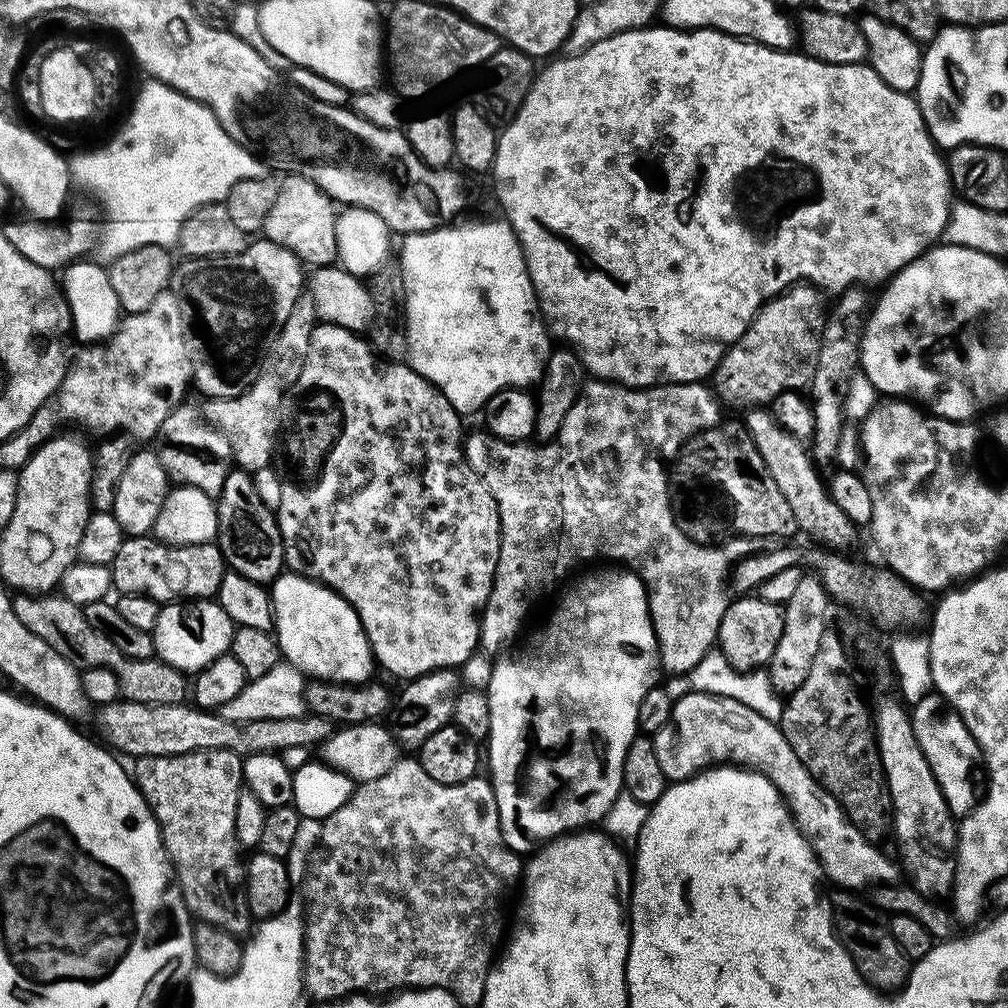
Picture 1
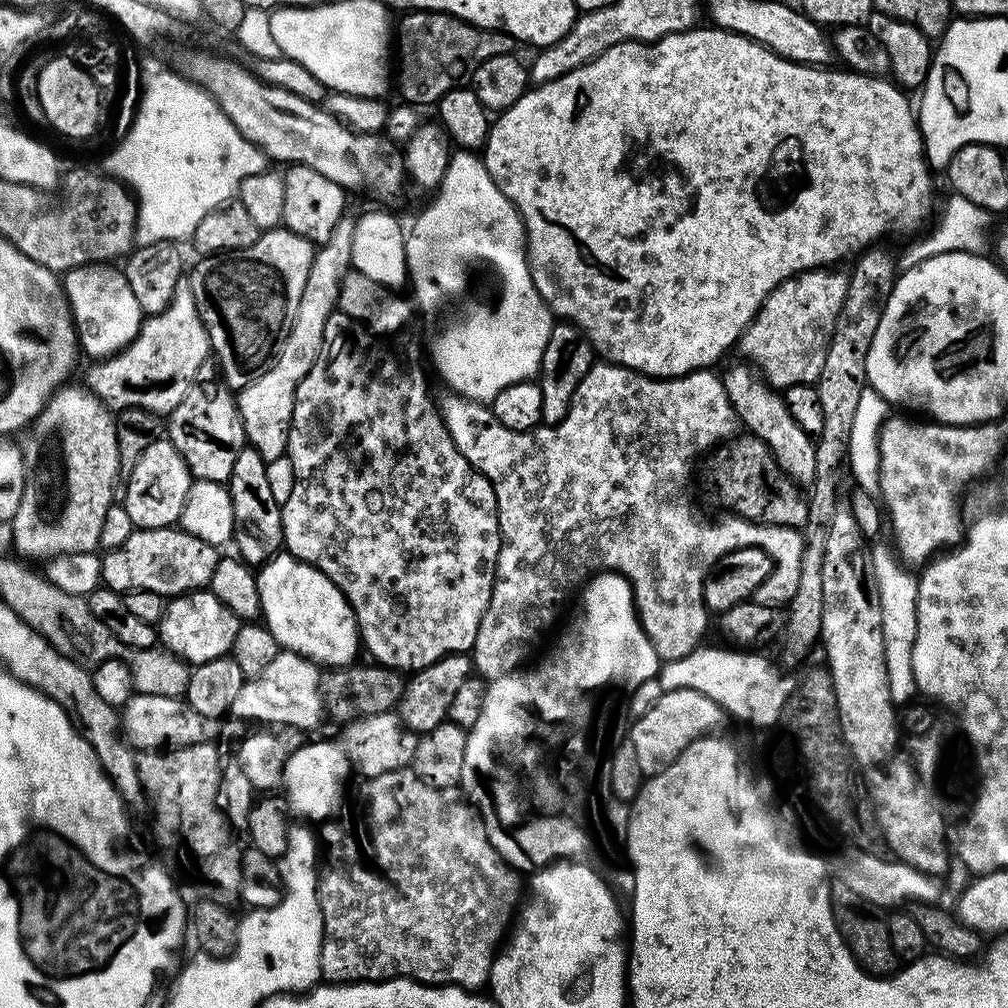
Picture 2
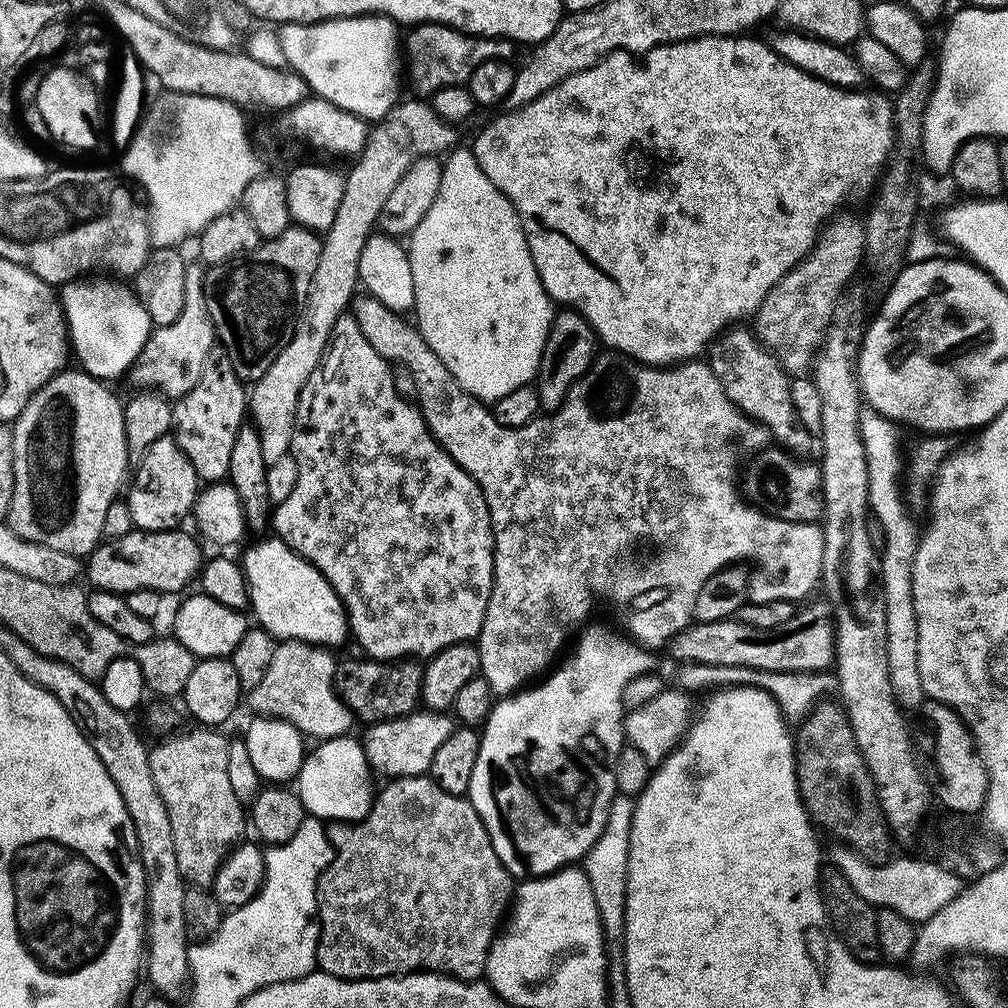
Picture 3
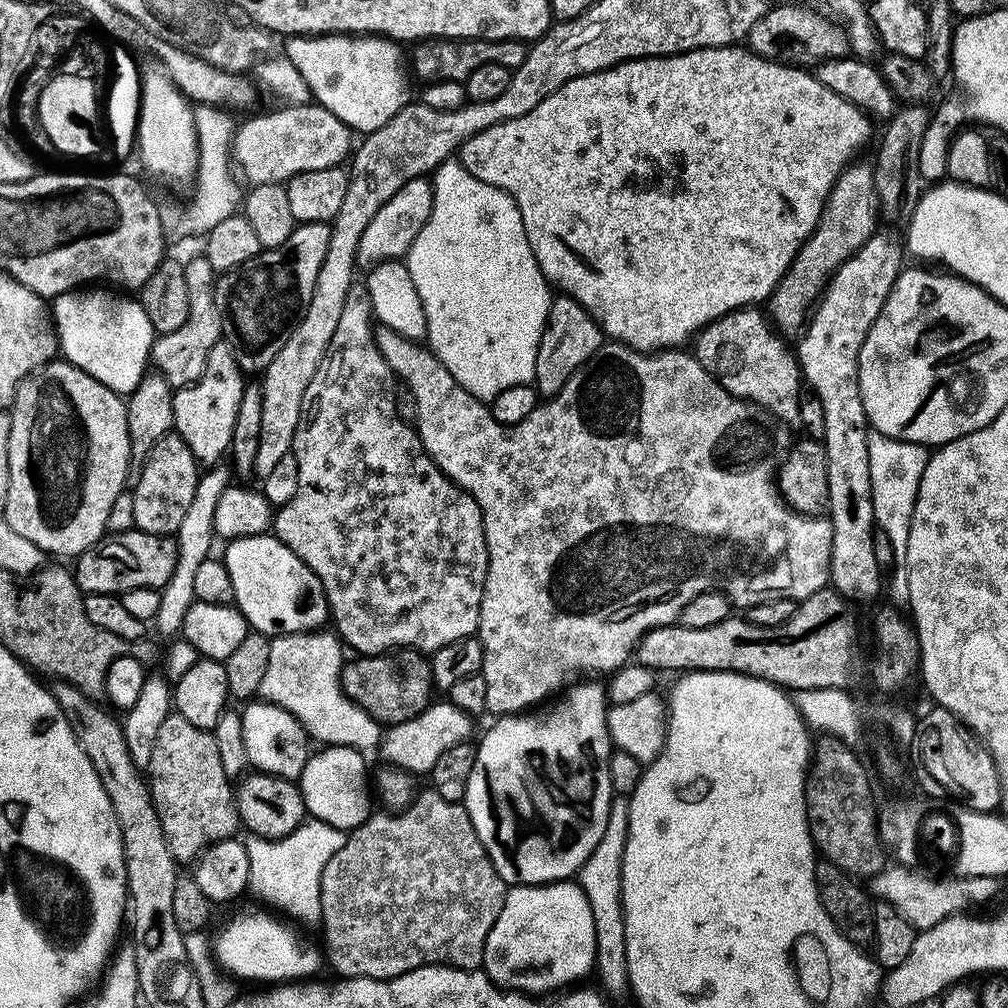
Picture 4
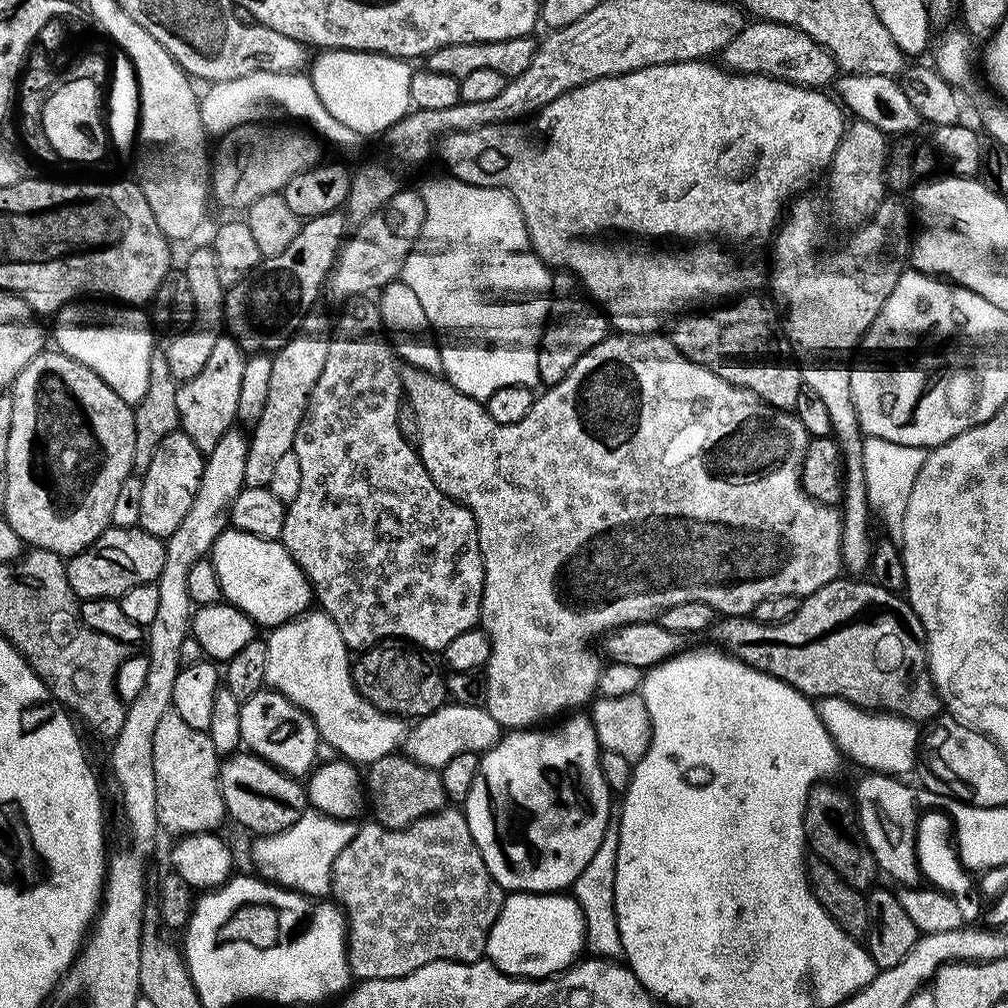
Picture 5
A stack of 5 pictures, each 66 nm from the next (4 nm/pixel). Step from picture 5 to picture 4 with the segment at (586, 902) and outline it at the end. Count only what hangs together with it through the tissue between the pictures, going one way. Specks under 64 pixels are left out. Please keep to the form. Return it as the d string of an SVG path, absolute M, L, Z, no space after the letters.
M624 794L613 795L610 814L606 818L606 830L602 830L602 839L598 846L594 846L594 854L586 858L586 862L580 867L578 883L582 894L586 894L586 902L590 902L590 914L594 914L594 942L596 943L595 975L600 975L600 980L605 984L609 997L628 996L628 959L626 958L626 922L624 921L624 907L622 906L622 858L626 850L626 838L630 824L629 797Z

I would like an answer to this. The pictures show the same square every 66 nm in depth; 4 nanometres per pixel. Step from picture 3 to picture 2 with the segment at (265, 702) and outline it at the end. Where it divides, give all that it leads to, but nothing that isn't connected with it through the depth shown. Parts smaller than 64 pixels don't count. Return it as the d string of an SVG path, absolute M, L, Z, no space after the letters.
M281 650L276 660L262 674L245 679L238 698L234 698L231 715L245 722L261 720L261 725L289 724L292 728L316 728L320 715L325 715L324 698L320 695L321 669L305 656L289 655Z

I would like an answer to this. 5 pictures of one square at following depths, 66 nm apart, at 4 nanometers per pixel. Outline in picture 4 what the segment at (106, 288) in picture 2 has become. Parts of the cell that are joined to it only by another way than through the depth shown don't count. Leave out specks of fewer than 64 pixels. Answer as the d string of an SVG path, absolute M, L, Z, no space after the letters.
M88 286L83 290L63 292L51 301L50 311L56 325L58 348L63 359L74 366L78 366L98 382L102 382L102 386L121 394L131 394L140 384L140 380L150 364L154 339L150 318L146 318L146 310L140 305L139 299L132 297L131 300L128 297L131 295L121 294L116 290L103 292L100 288L103 287Z

